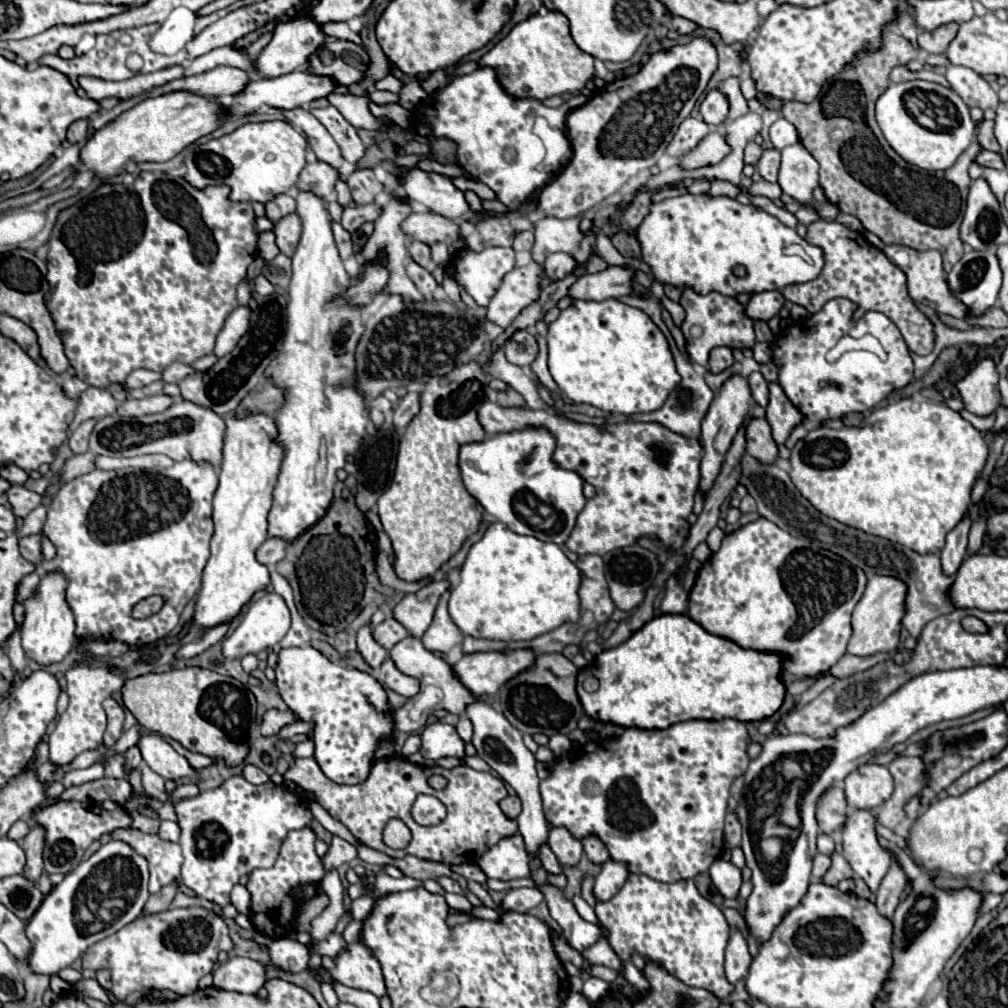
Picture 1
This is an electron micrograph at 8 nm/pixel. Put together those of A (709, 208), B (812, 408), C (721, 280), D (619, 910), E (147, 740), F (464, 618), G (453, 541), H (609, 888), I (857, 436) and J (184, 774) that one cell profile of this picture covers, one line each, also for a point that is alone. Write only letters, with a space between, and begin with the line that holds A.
A C
B
D
E J
F
G
H
I

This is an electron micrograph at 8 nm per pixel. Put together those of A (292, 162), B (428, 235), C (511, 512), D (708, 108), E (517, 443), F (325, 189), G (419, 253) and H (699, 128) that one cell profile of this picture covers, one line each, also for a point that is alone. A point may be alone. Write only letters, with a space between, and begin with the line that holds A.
A
B
C E
D
F
G
H

